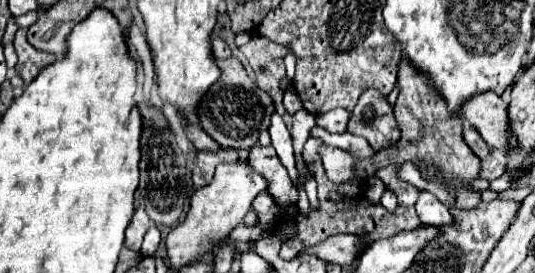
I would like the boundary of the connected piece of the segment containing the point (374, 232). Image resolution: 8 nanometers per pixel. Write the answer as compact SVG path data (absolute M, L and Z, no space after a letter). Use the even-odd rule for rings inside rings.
M305 151L303 157L305 157L305 163L307 163L309 167L313 167L313 175L315 175L315 179L317 179L317 183L319 183L319 203L321 203L319 211L313 209L309 217L303 217L301 213L295 213L295 215L289 219L289 223L293 223L293 225L297 227L297 231L299 231L299 233L297 233L297 239L303 239L305 247L309 247L309 245L313 245L313 243L319 243L319 241L325 241L327 237L331 237L331 235L335 235L335 233L351 233L351 235L355 233L355 235L361 237L361 251L359 251L359 255L361 255L373 241L383 239L383 237L397 235L397 233L401 233L401 231L413 231L413 229L417 229L417 227L421 225L421 221L419 221L419 217L417 217L417 213L415 213L413 207L411 207L411 209L397 207L395 213L389 213L383 205L371 205L371 203L367 203L365 197L363 197L363 183L353 181L353 183L347 183L345 187L333 185L333 183L327 179L325 171L323 171L321 157L319 157L317 151ZM333 189L345 193L345 195L347 195L347 201L343 201L343 203L331 203L331 201L327 201L327 193L333 191Z

